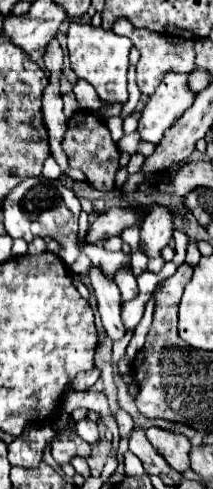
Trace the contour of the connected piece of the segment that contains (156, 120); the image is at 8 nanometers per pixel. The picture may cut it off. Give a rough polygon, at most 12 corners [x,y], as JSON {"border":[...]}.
{"border":[[170,72],[148,98],[138,134],[158,144],[196,98],[188,74]]}

